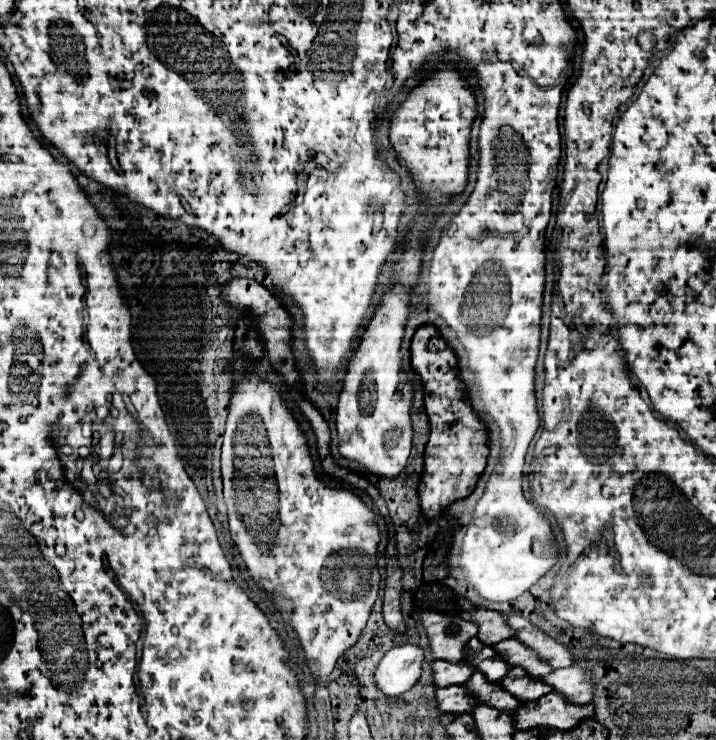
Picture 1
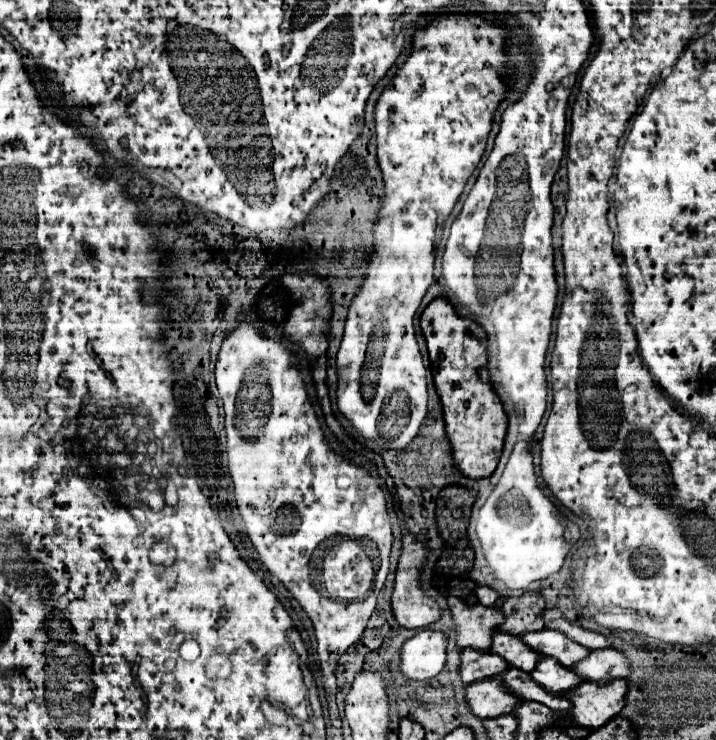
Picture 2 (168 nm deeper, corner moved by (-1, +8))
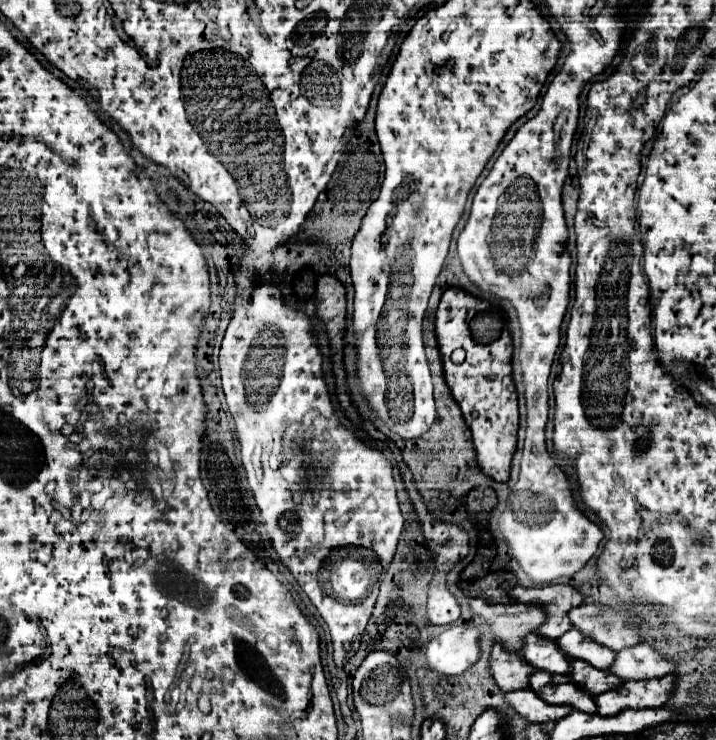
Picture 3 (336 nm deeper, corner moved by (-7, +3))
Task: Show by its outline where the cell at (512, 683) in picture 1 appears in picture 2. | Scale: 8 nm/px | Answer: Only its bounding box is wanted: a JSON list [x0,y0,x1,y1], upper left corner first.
[530,656,582,694]

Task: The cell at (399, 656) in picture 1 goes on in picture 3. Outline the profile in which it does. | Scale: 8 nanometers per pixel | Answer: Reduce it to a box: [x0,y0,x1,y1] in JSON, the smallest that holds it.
[426,627,480,675]

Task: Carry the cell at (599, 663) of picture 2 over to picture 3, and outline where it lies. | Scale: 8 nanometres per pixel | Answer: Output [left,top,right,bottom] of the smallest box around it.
[608,641,676,679]

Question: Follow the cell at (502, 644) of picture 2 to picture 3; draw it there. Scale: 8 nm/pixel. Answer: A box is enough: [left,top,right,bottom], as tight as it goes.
[520,633,570,673]

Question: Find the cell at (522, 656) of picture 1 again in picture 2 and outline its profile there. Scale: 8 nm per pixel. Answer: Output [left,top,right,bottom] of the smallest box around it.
[520,630,588,668]

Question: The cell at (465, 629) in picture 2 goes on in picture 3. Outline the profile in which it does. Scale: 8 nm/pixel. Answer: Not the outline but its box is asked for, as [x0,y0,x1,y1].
[474,603,546,651]

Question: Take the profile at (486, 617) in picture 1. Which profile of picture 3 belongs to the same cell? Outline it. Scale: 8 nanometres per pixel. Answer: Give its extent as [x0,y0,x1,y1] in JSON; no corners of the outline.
[536,585,584,639]

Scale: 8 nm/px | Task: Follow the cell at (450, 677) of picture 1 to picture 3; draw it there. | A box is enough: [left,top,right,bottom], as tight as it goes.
[490,643,534,693]

